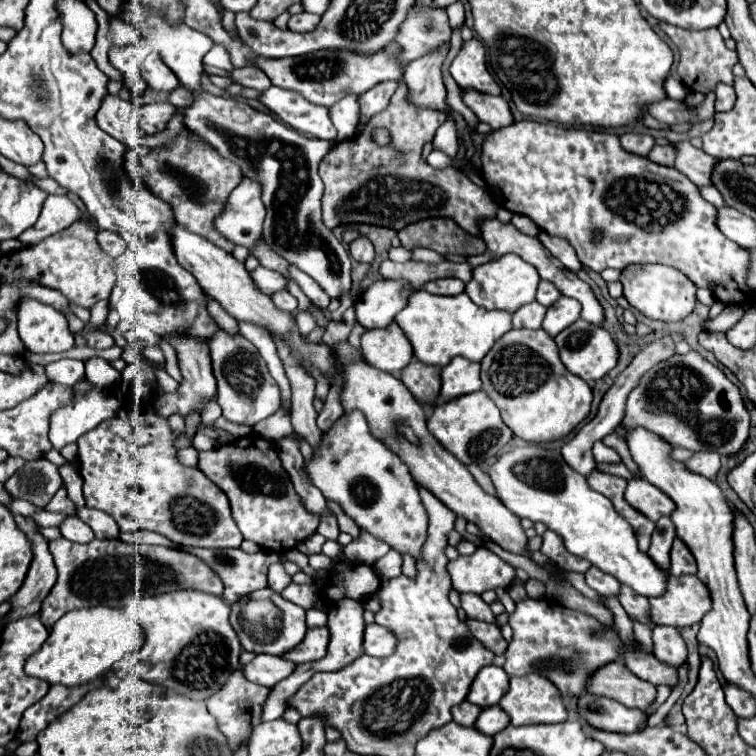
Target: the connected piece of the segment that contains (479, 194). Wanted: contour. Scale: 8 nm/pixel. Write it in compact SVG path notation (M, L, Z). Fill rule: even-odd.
M399 80L399 88L391 98L389 108L379 112L379 116L373 116L361 134L335 144L321 160L319 176L325 184L325 224L333 228L339 224L367 222L401 230L403 226L423 218L447 216L453 218L465 232L479 236L479 220L491 220L499 210L499 204L495 204L489 190L473 184L457 168L435 170L421 158L421 136L435 136L443 122L443 112L435 112L435 108L415 108L415 104L407 100L407 84ZM375 126L391 130L391 146L377 146L371 140L371 130ZM397 150L403 154L399 156Z

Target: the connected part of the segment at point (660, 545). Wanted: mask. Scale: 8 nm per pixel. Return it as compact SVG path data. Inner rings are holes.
M663 516L655 526L653 540L649 546L649 556L655 560L659 568L665 568L665 570L669 568L669 552L671 552L673 538L675 538L675 526L667 516Z

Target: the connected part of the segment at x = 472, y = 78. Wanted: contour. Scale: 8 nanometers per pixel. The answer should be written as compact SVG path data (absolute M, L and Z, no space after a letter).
M479 38L467 40L449 68L453 80L461 88L475 88L485 94L501 94L501 87L491 74L486 61L486 51Z

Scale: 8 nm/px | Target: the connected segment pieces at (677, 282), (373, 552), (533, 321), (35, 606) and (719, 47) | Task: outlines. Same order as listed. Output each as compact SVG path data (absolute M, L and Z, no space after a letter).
M631 264L623 270L621 284L623 284L623 294L627 302L647 318L677 322L693 312L695 286L687 276L683 276L675 268L661 266L661 264Z
M359 530L359 538L355 538L351 544L343 548L347 560L355 564L373 564L377 558L385 556L389 550L391 546L387 542L383 542L381 538L375 538L367 530Z
M529 302L523 308L519 308L517 312L513 312L513 328L539 328L545 316L545 306L541 306L539 302Z
M15 514L15 522L17 522L19 530L25 532L25 536L31 542L33 560L31 560L23 586L11 598L13 608L7 614L7 622L13 618L21 618L21 616L39 612L43 598L49 594L49 590L53 588L55 578L57 578L57 568L55 568L53 556L49 552L49 540L45 536L41 536L39 524L33 522L33 518L21 516L21 514Z
M659 22L661 30L675 42L675 46L679 46L681 52L681 62L677 66L677 74L681 76L681 80L689 86L689 90L701 90L701 92L709 92L717 82L725 82L725 84L733 84L735 76L731 72L731 68L739 62L737 52L729 50L725 46L725 40L721 38L717 28L709 28L709 30L683 30L679 26L671 26L665 22Z

